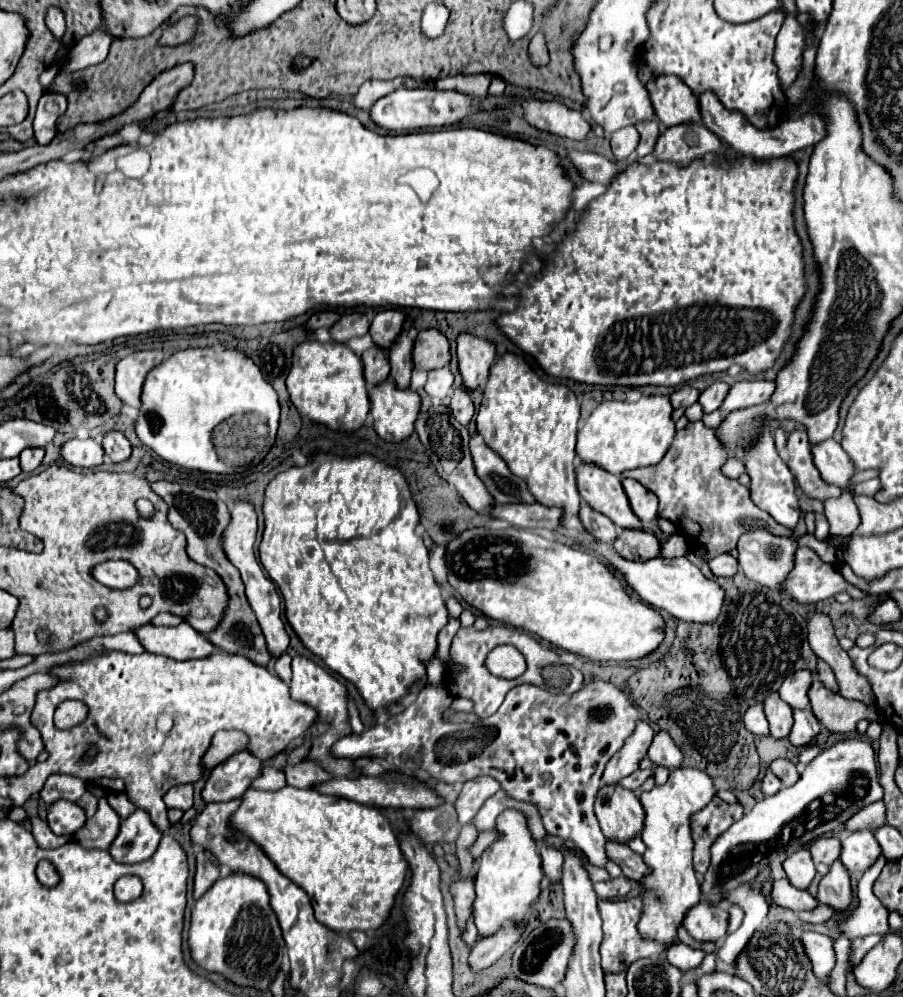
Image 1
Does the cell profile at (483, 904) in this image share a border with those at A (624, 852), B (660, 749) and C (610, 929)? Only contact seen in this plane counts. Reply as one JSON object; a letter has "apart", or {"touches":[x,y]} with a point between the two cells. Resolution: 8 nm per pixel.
{"A":"apart","B":"apart","C":"apart"}

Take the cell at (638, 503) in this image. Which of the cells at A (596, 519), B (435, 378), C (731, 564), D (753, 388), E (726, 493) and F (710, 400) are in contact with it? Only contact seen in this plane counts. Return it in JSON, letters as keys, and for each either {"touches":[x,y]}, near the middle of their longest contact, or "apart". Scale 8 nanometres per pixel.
{"A":"apart","B":"apart","C":"apart","D":"apart","E":{"touches":[647,489]},"F":"apart"}

